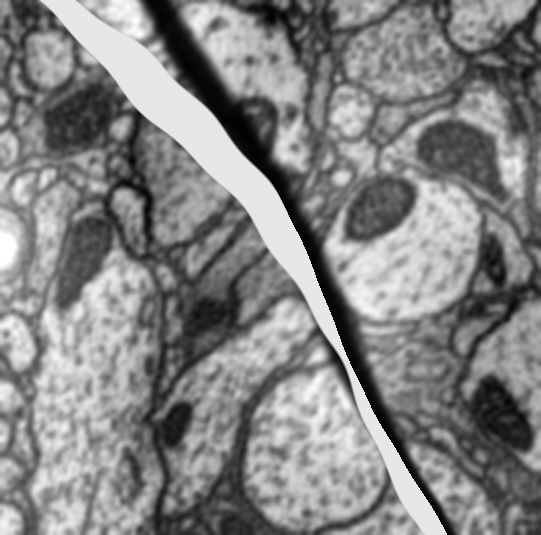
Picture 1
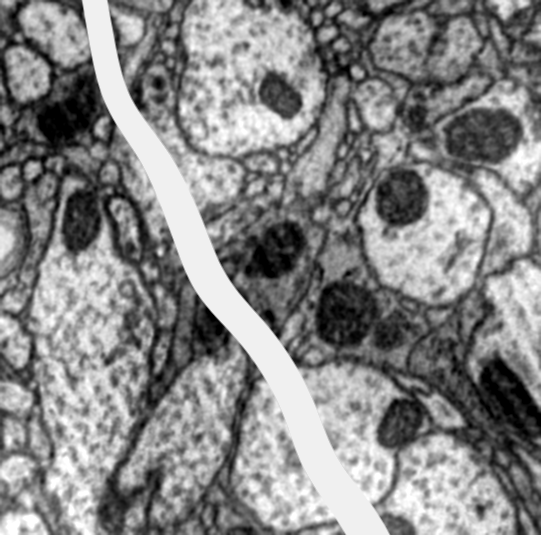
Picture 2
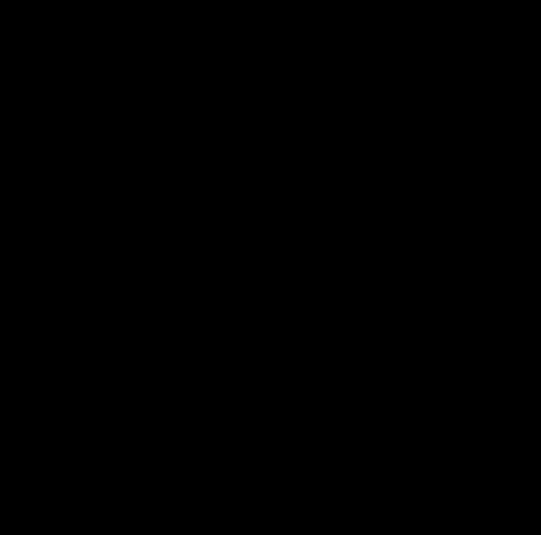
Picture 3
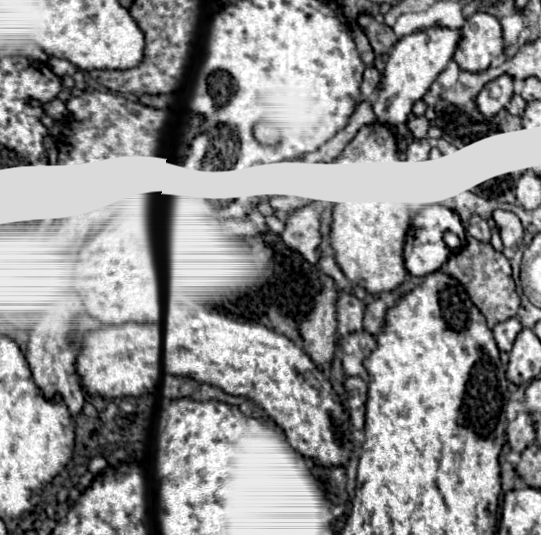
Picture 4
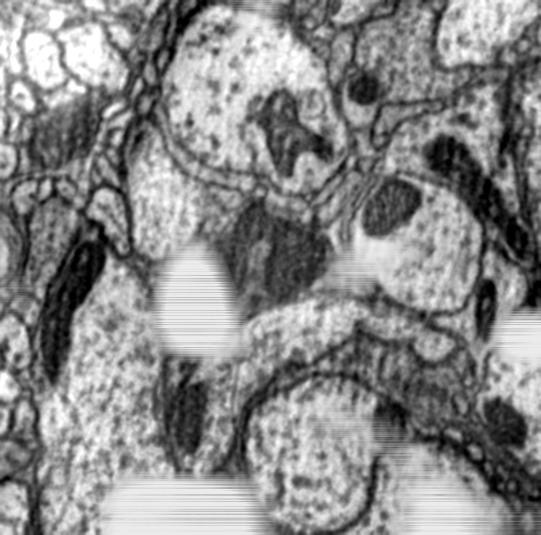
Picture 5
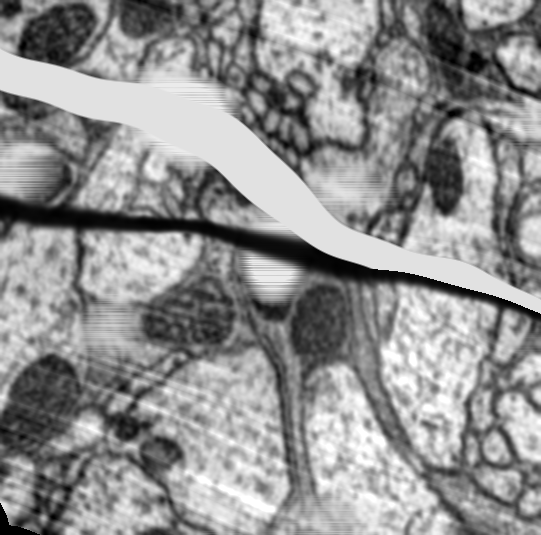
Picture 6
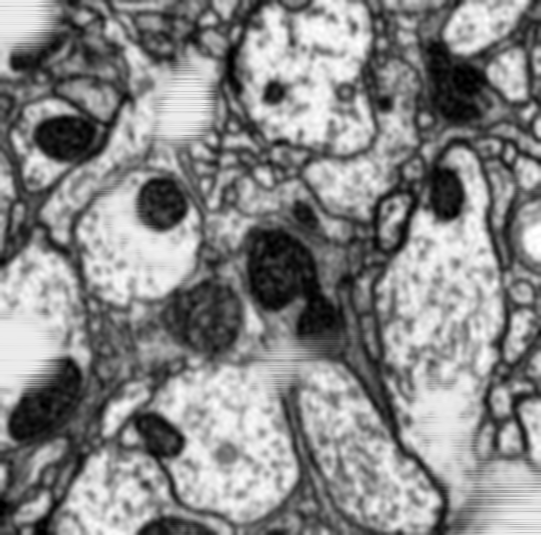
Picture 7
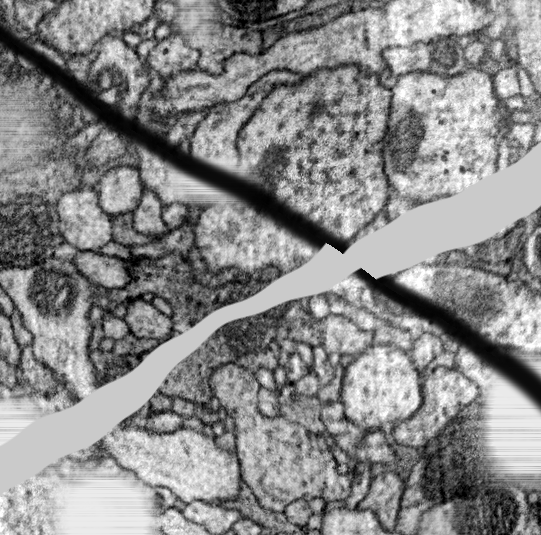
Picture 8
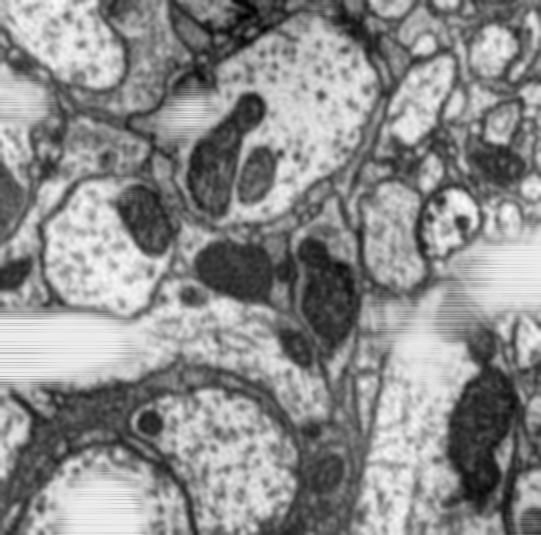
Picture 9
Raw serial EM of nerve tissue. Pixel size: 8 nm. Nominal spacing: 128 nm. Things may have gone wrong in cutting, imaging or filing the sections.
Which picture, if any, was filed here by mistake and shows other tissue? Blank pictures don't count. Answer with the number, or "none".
8

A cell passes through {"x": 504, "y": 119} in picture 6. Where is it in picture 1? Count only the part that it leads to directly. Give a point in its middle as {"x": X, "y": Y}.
{"x": 76, "y": 178}

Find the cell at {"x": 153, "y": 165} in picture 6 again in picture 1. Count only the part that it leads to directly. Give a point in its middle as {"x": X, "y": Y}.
{"x": 349, "y": 107}

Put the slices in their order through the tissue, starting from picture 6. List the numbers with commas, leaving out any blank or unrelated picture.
6, 7, 2, 1, 5, 4, 9

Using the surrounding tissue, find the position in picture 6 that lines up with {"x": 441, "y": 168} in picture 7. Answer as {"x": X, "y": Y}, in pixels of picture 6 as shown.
{"x": 445, "y": 171}

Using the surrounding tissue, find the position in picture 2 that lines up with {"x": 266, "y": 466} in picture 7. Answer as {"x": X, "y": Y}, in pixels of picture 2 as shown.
{"x": 260, "y": 472}

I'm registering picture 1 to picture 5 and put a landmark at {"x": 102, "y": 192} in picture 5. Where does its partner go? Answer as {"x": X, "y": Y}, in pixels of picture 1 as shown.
{"x": 111, "y": 189}

